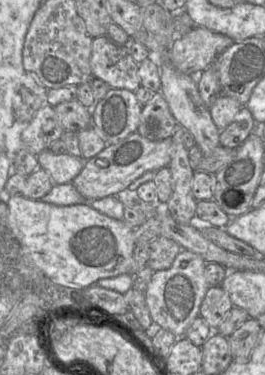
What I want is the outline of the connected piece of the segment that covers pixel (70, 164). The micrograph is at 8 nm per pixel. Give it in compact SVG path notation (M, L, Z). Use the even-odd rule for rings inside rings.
M45 150L37 155L39 167L46 170L55 185L71 183L82 171L85 160L68 153L54 154Z

